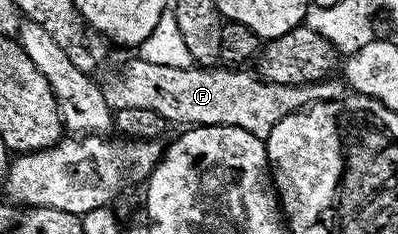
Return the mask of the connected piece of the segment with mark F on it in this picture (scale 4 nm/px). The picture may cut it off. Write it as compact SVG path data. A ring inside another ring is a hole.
M132 57L116 75L107 75L101 79L103 88L103 96L108 105L115 111L121 109L153 109L153 113L161 113L161 117L167 119L168 124L187 123L183 125L198 125L200 127L236 127L237 129L245 129L249 133L253 133L257 138L266 141L269 133L273 133L273 125L277 125L277 121L281 121L281 117L289 117L289 113L293 113L300 106L298 95L301 94L300 88L293 85L277 85L259 78L258 74L251 69L232 69L226 65L192 65L189 67L178 67L177 65L153 65L153 61L145 61L138 57Z

